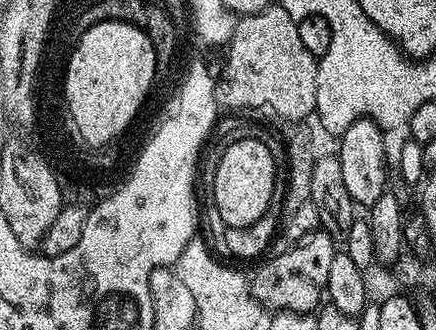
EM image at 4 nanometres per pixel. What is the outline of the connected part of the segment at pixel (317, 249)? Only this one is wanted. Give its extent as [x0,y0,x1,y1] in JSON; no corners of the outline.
[251,228,338,314]

